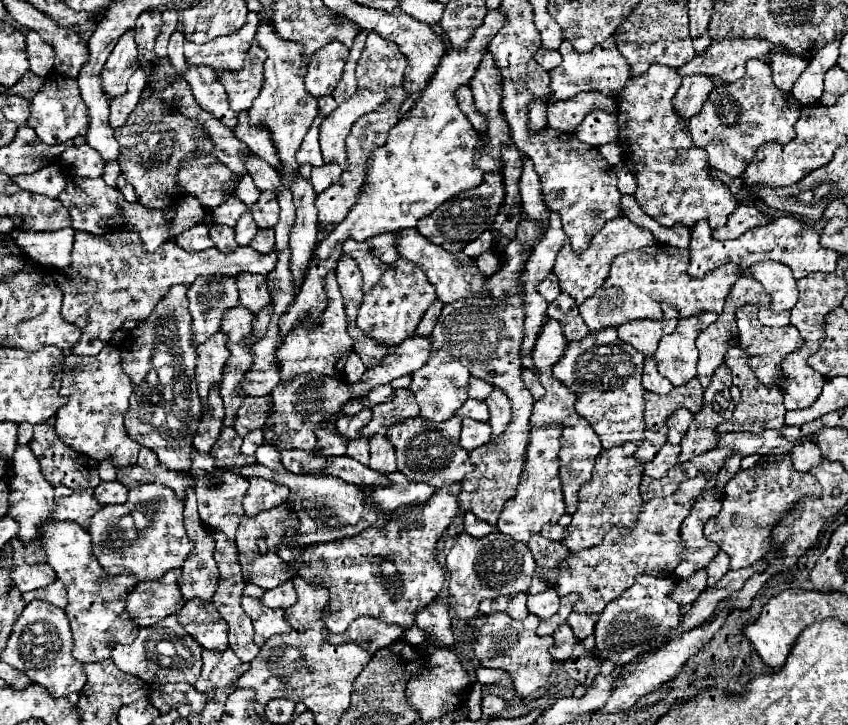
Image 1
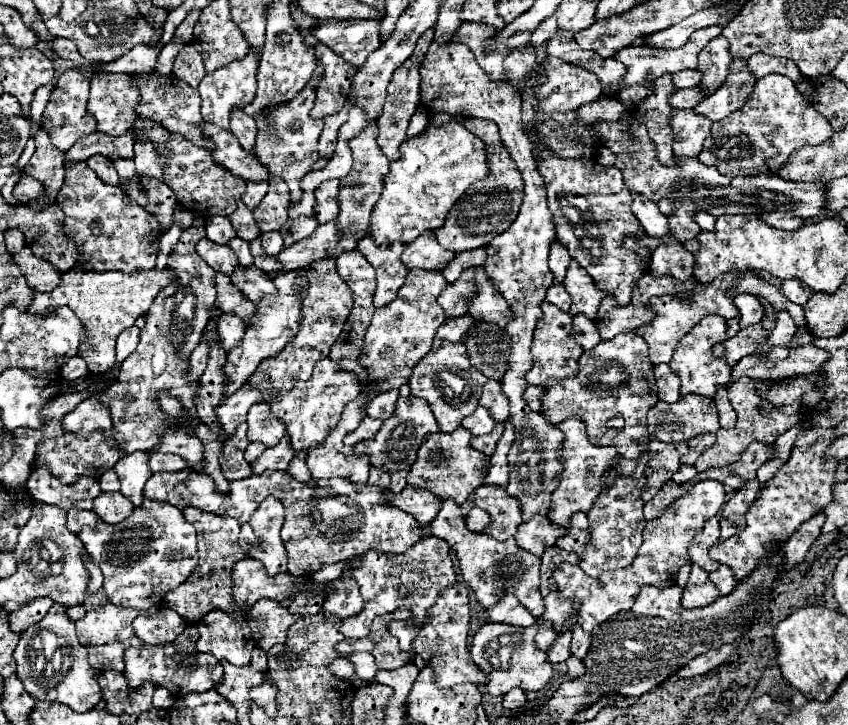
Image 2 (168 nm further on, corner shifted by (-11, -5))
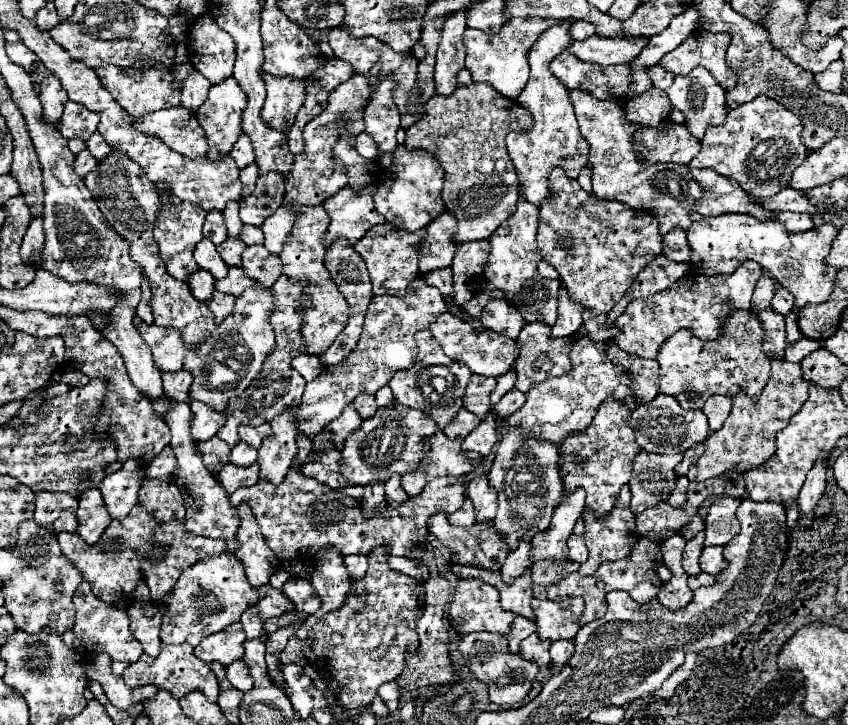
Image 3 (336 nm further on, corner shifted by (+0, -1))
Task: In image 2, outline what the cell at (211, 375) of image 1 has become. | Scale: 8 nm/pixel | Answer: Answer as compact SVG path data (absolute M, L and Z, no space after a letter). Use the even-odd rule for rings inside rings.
M224 313L222 319L218 321L218 335L220 335L220 347L224 351L230 351L232 347L236 347L240 341L242 341L242 335L244 335L244 327L242 327L242 321L236 317L236 315L230 315L230 313Z

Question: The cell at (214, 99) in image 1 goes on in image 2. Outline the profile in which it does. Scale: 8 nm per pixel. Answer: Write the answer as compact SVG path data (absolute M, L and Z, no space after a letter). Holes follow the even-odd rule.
M234 107L234 109L230 111L230 131L238 137L240 145L242 145L246 151L254 153L254 131L256 131L254 119L248 117L246 113L242 113L238 107Z

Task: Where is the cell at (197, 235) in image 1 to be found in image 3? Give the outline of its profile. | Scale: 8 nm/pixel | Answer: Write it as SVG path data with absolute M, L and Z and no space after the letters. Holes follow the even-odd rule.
M201 239L195 247L195 261L201 269L207 269L215 279L223 279L227 275L227 265L223 263L223 259L219 257L215 245L211 239Z

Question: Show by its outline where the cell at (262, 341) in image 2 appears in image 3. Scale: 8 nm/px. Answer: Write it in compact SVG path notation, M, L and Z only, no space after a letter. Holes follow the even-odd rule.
M249 287L235 299L235 311L217 325L209 337L199 343L197 347L187 347L183 343L183 337L173 327L157 327L141 323L137 325L137 331L141 339L151 347L153 351L153 363L161 373L169 371L189 371L193 375L191 385L191 399L203 401L211 409L223 413L227 409L227 403L231 397L241 395L249 383L255 379L255 375L261 371L263 359L273 351L275 347L275 335L271 331L271 325L267 323L267 315L271 313L273 295L269 291L263 291L263 287Z

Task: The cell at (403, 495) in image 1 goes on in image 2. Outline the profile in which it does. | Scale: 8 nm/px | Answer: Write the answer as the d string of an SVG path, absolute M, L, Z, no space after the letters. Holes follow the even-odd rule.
M440 499L440 511L436 519L430 523L430 527L434 535L446 539L450 547L456 551L460 559L462 579L474 591L482 609L494 607L504 595L512 593L534 617L542 615L544 601L540 597L540 557L520 549L514 537L506 541L496 541L490 535L470 531L466 527L466 519L462 515L460 505L456 505L452 499Z

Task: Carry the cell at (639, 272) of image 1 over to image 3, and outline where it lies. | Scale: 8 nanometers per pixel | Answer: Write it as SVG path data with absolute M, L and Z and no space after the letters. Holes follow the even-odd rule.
M585 315L583 317L583 327L587 331L587 337L591 341L609 341L615 337L615 327L607 327L607 317L605 315Z

